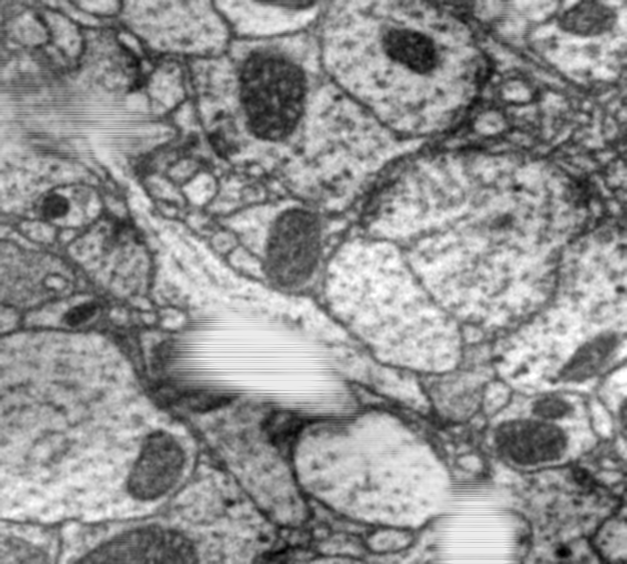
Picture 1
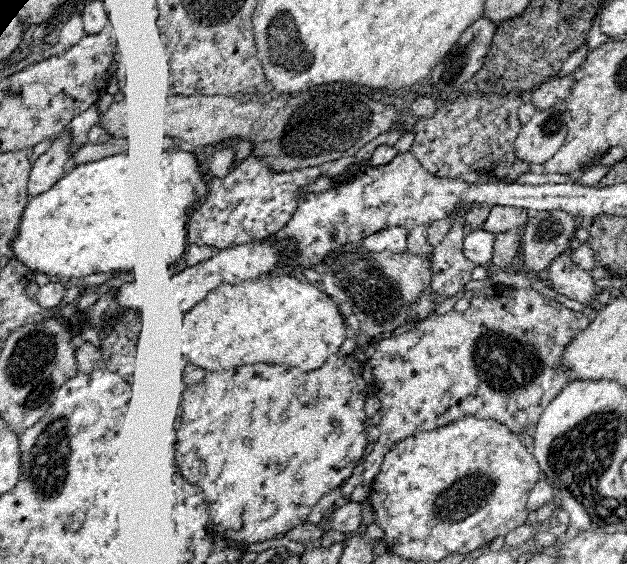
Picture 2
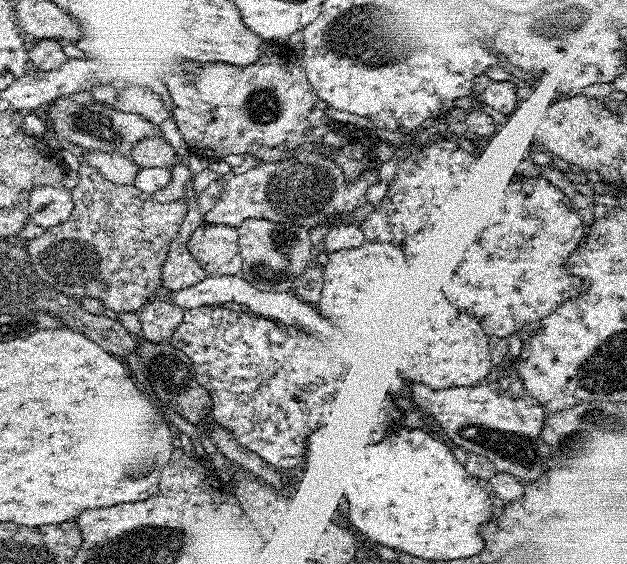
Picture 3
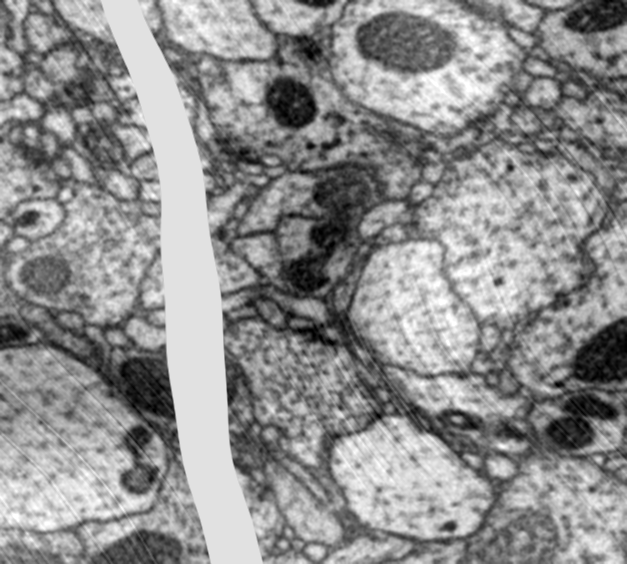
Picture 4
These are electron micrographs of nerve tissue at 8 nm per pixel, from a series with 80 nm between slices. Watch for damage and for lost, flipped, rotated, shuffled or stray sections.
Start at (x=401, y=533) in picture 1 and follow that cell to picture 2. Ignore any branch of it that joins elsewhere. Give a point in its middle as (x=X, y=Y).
(x=46, y=170)

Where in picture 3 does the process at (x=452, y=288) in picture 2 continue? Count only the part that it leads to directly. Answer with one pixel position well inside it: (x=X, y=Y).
(x=114, y=248)

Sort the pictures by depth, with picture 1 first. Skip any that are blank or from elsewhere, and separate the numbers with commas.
1, 2, 4, 3

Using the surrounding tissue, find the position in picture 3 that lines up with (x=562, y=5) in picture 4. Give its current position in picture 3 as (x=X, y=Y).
(x=527, y=10)

